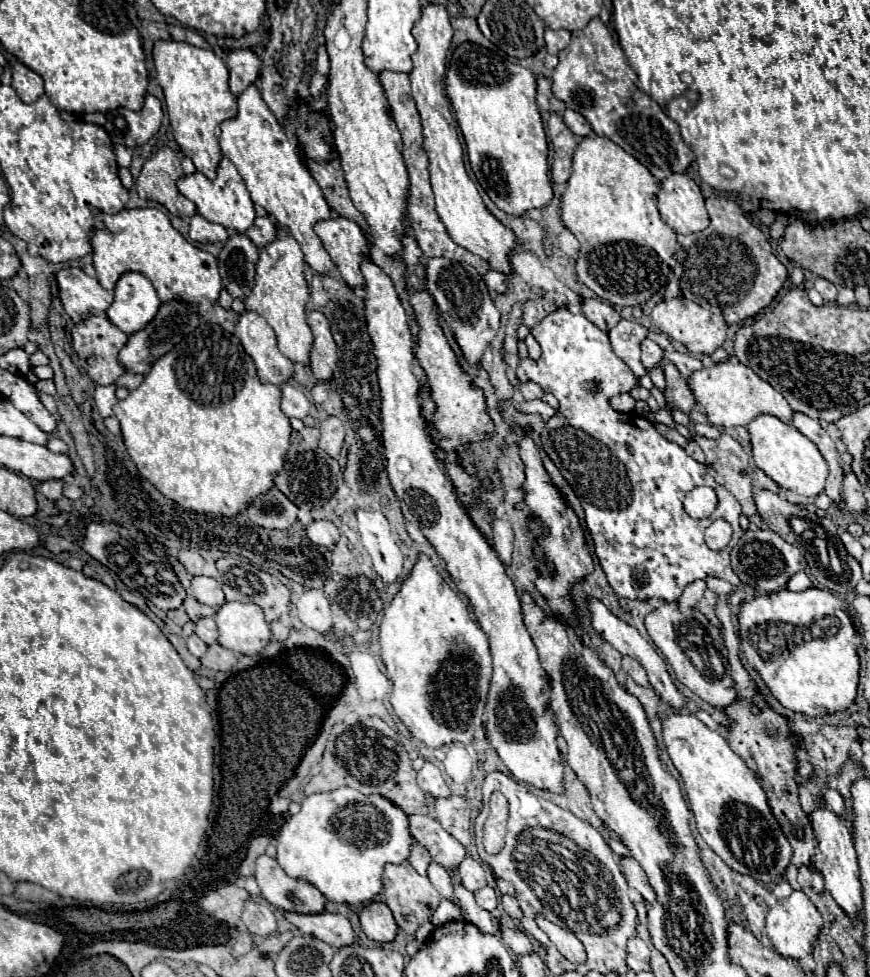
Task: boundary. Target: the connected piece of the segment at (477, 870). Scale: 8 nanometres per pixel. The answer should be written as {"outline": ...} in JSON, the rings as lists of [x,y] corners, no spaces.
{"outline":[[[465,856],[465,860],[459,864],[459,876],[461,876],[463,886],[467,890],[471,890],[471,892],[481,890],[487,884],[483,864],[477,862],[477,860],[473,860],[471,856]]]}

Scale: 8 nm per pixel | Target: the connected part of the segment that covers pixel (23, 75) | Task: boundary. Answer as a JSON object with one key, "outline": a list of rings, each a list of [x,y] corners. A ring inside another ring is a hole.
{"outline":[[[21,62],[13,64],[13,82],[11,82],[11,86],[17,90],[19,98],[25,104],[33,104],[43,94],[43,78]]]}

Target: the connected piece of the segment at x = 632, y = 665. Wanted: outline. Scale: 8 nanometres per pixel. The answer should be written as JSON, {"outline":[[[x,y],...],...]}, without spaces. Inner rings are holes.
{"outline":[[[623,656],[623,670],[625,670],[639,686],[649,686],[647,674],[645,674],[643,666],[641,666],[637,660],[633,660],[633,658],[629,658],[629,656]]]}

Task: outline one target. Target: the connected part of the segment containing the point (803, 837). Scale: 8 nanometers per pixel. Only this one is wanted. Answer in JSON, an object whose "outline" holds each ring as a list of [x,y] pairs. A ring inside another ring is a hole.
{"outline":[[[757,694],[755,702],[759,704],[761,712],[755,716],[751,714],[751,702],[737,698],[737,702],[733,702],[729,708],[725,708],[725,712],[733,718],[733,724],[727,730],[727,742],[733,748],[735,754],[739,754],[743,758],[743,762],[755,772],[755,776],[759,778],[767,798],[769,798],[769,806],[775,814],[775,818],[781,824],[781,830],[785,832],[791,848],[793,848],[793,858],[791,864],[801,868],[801,866],[813,866],[815,864],[815,836],[813,836],[813,828],[809,824],[807,814],[803,812],[803,808],[799,806],[799,796],[797,796],[797,782],[795,782],[795,768],[797,762],[793,758],[793,750],[795,750],[795,740],[797,736],[793,732],[789,732],[787,726],[787,718],[783,718],[781,714],[777,714],[775,710],[771,710],[763,696]]]}

